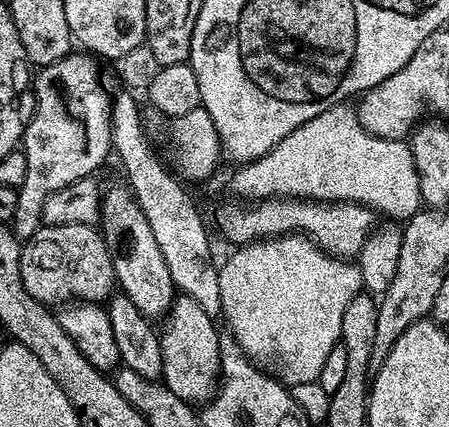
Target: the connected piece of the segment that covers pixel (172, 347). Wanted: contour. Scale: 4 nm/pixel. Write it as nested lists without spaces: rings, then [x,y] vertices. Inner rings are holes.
[[[183,295],[172,302],[170,311],[163,318],[162,332],[159,334],[162,349],[162,383],[178,395],[187,405],[203,407],[216,394],[220,379],[220,338],[221,330],[216,330],[217,322],[202,311],[202,306],[194,299]]]

